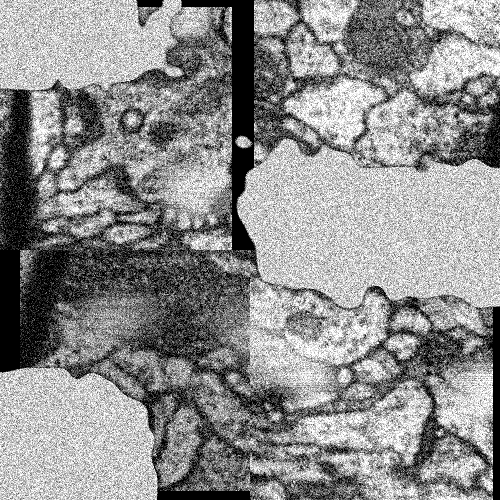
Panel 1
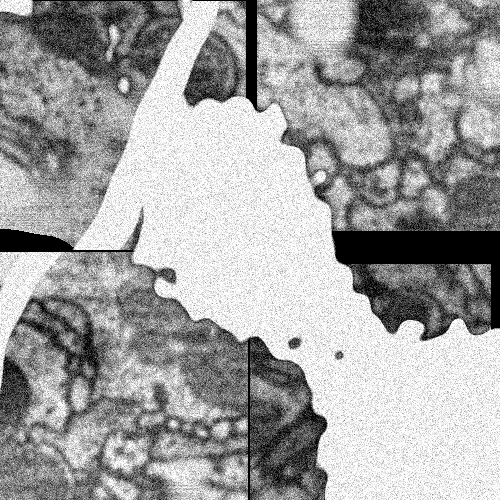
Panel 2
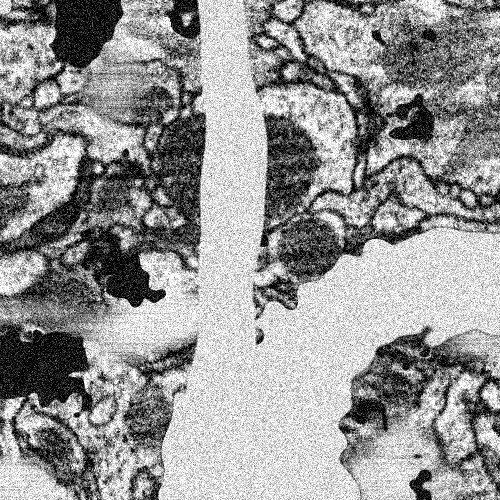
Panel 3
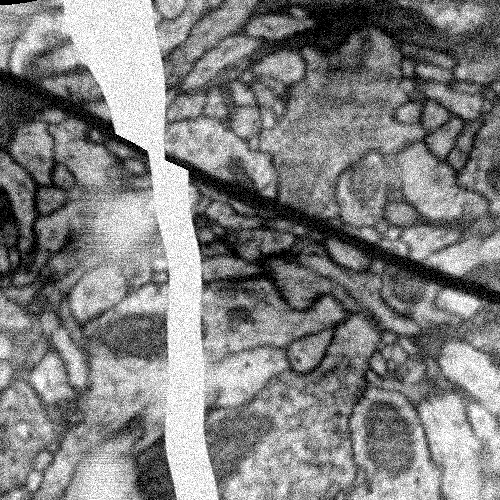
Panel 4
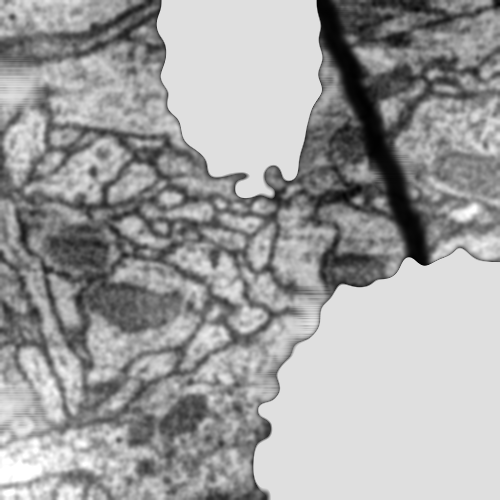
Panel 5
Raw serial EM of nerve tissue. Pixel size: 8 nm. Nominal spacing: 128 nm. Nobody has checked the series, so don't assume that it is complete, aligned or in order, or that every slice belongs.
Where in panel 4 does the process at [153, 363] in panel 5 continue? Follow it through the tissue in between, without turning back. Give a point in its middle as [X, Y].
[157, 419]

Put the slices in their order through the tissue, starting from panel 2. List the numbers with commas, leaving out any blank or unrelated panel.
2, 3, 1, 4, 5

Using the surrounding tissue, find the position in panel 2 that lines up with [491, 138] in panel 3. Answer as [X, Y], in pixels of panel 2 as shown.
[222, 390]

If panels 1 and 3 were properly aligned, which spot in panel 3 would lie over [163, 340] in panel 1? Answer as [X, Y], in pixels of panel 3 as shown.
[412, 355]

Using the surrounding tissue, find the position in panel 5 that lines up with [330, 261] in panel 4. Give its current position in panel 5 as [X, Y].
[282, 247]

